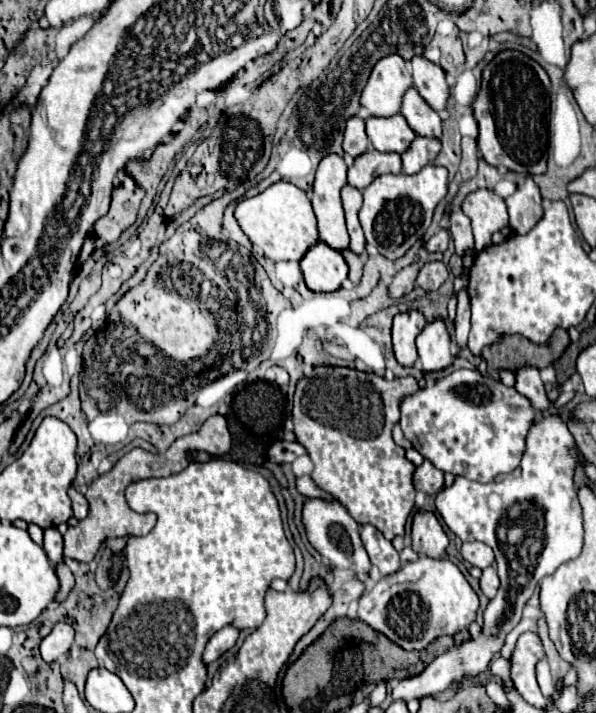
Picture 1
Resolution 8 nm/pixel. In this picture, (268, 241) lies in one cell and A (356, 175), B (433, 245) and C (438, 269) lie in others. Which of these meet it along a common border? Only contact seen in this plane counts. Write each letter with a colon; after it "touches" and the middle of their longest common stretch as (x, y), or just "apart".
A: apart
B: apart
C: apart

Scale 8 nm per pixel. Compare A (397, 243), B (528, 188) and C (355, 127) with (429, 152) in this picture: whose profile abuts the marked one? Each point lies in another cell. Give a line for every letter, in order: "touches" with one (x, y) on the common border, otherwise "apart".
A: touches (417, 172)
B: apart
C: apart

